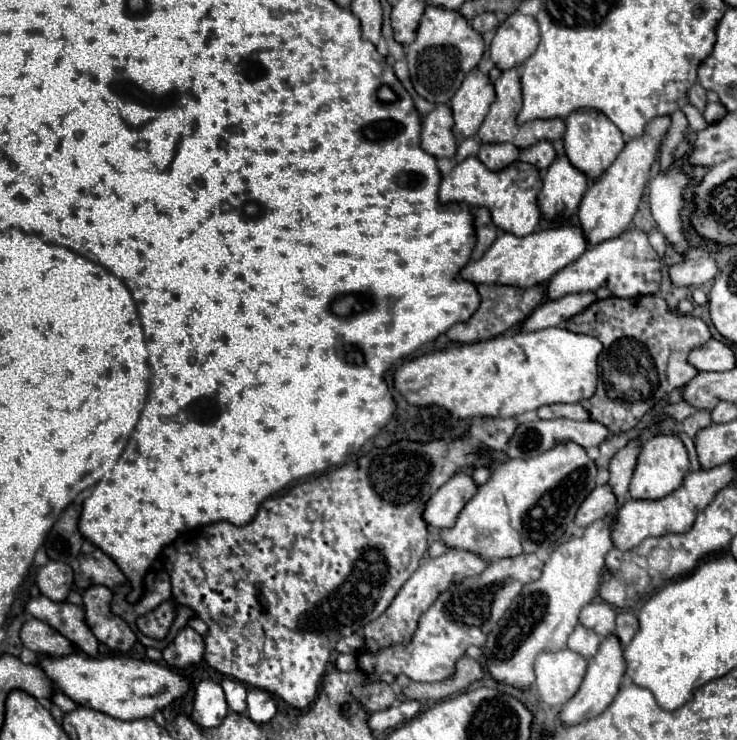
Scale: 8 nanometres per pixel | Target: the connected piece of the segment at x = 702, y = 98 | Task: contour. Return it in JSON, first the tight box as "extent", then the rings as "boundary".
{"extent":[687,84,707,112],"boundary":[[[693,84],[693,86],[687,90],[689,102],[691,102],[697,110],[701,110],[701,112],[703,112],[703,108],[705,108],[705,104],[707,104],[707,96],[705,96],[705,94],[707,94],[705,88],[699,86],[699,84]]]}

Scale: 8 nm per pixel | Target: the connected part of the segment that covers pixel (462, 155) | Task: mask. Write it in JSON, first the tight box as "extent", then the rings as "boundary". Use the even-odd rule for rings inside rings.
{"extent":[455,138,479,162],"boundary":[[[465,138],[459,144],[455,158],[457,158],[457,162],[463,162],[467,156],[477,156],[477,152],[479,152],[479,142],[475,138]]]}

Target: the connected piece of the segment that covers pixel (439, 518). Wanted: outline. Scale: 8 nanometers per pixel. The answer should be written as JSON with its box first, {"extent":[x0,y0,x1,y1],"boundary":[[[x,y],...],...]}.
{"extent":[423,474,477,528],"boundary":[[[455,474],[425,504],[423,520],[433,528],[453,528],[463,506],[475,496],[477,486],[471,476]]]}

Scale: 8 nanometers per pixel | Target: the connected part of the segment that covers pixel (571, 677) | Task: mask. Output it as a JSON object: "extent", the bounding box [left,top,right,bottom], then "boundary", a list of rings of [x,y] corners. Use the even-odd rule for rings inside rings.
{"extent":[535,648,587,704],"boundary":[[[563,648],[557,652],[541,652],[535,660],[535,686],[539,698],[549,704],[565,704],[579,690],[587,670],[587,658]]]}

